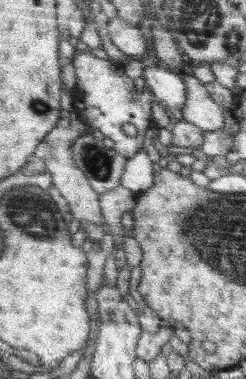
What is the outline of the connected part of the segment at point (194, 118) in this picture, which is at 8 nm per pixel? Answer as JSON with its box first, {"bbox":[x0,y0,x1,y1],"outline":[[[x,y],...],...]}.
{"bbox":[182,72,225,132],"outline":[[[186,72],[182,80],[186,84],[183,119],[200,127],[203,132],[212,132],[223,128],[225,125],[223,109],[211,99],[205,85],[190,72]]]}

